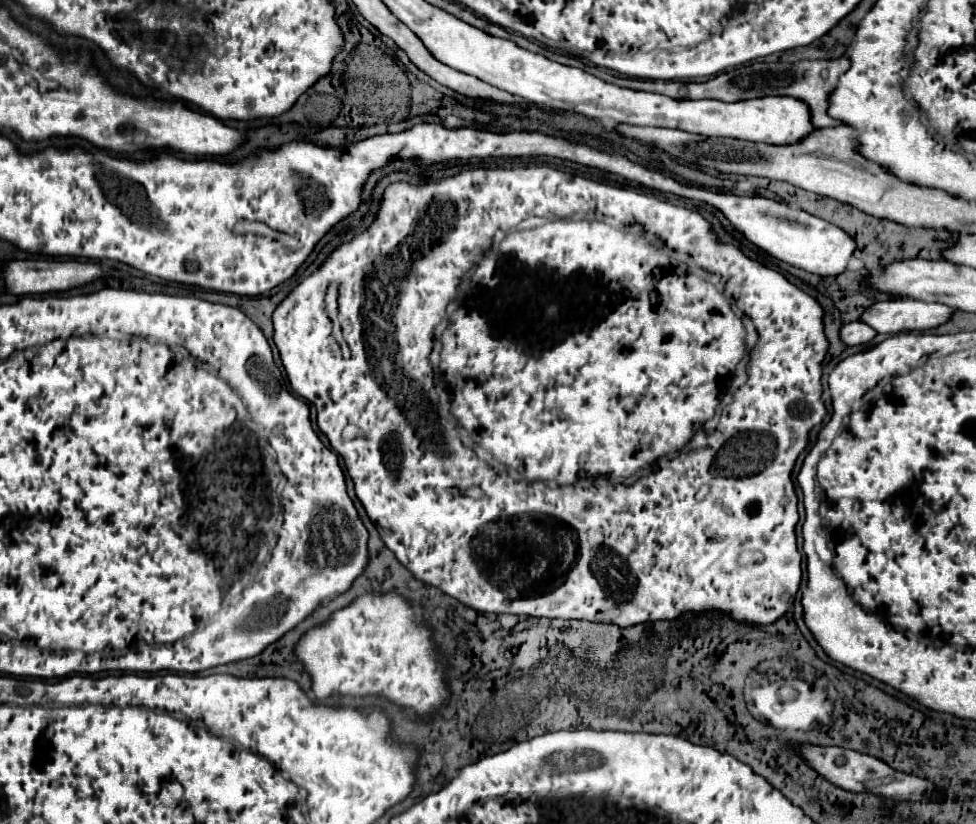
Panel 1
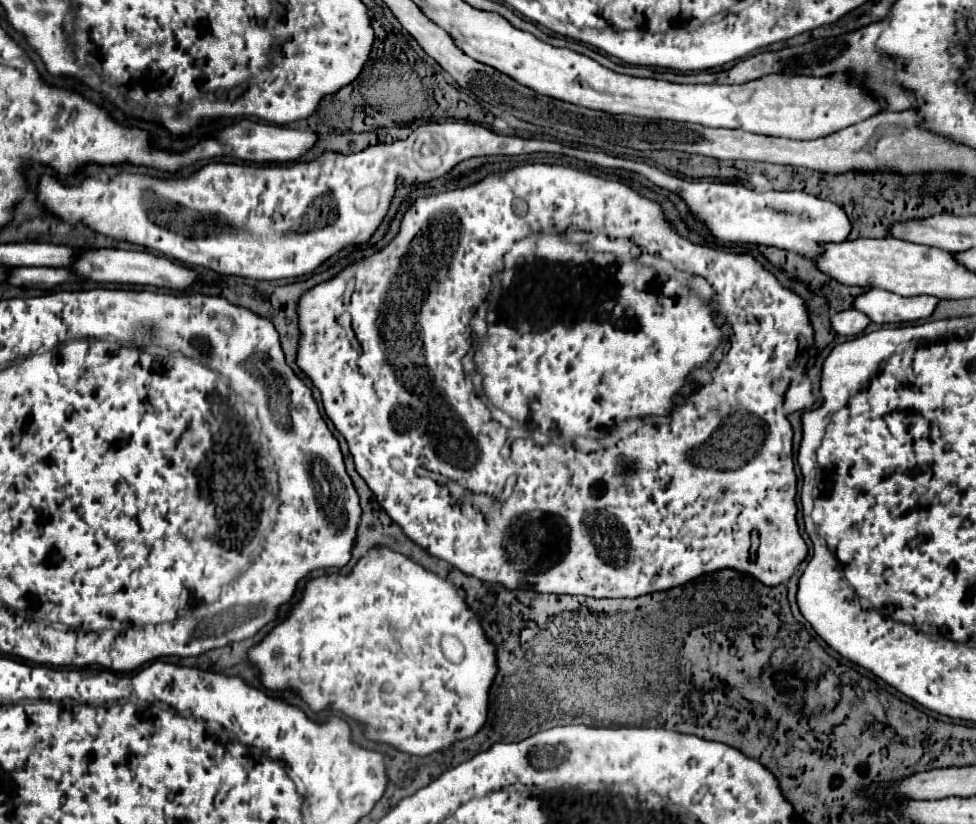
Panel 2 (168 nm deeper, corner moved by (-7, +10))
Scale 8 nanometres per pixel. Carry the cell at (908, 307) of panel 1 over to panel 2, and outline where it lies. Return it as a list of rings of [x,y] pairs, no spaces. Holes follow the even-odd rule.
[[[870,289],[856,297],[854,309],[866,313],[874,323],[910,323],[928,319],[938,305],[938,297],[902,297],[882,289]]]

